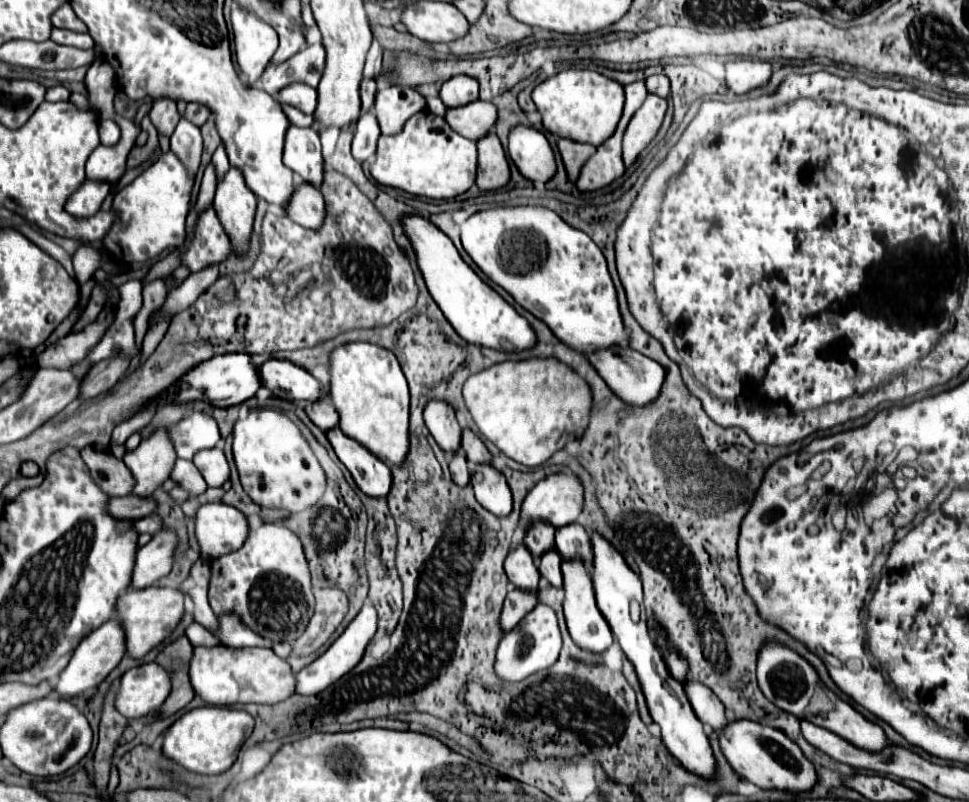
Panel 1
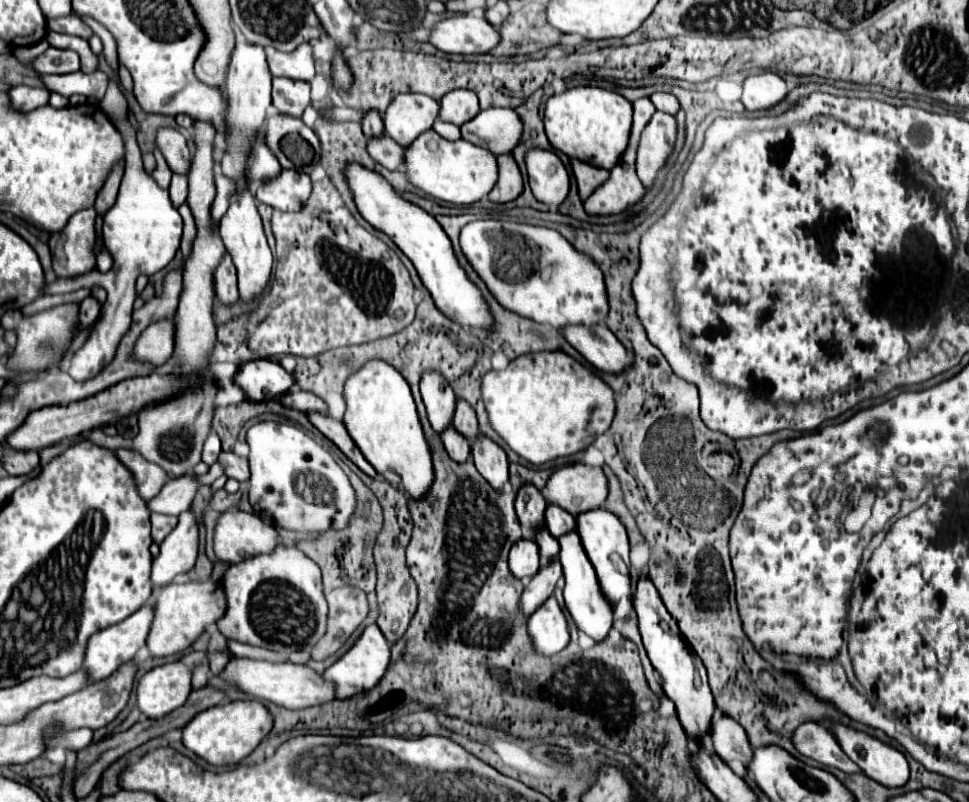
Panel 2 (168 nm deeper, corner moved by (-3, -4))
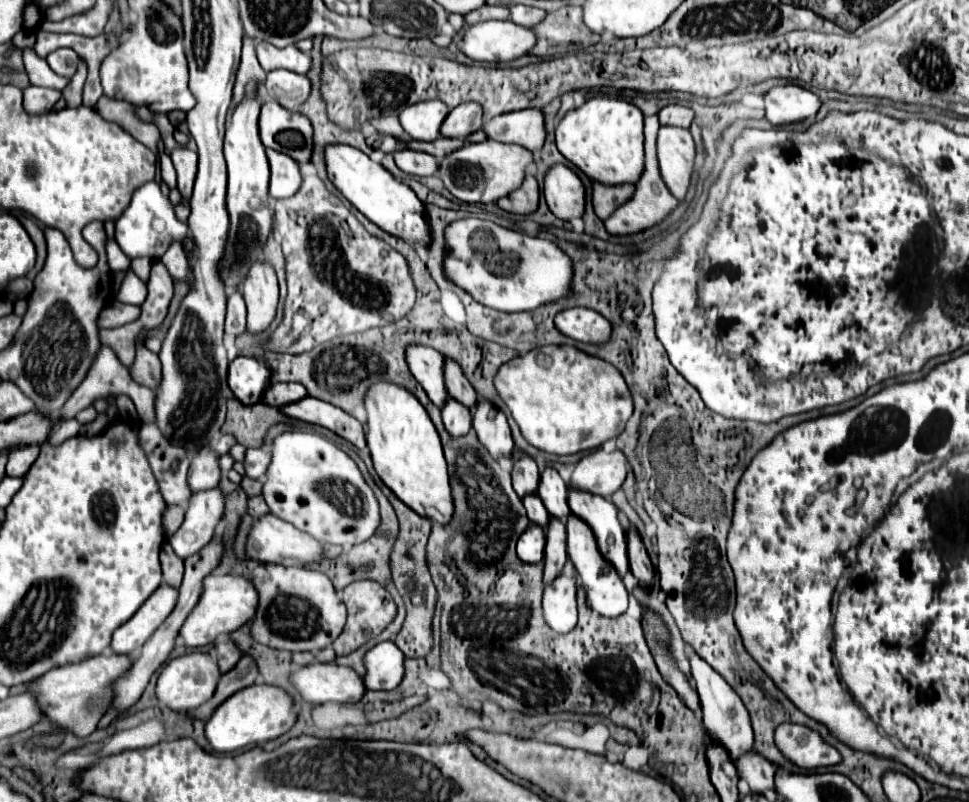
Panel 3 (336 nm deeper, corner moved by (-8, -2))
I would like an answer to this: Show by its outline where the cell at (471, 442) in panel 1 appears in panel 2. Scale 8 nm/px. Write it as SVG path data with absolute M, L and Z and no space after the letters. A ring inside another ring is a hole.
M459 400L457 402L457 410L455 410L455 418L453 418L453 428L465 436L469 442L473 442L477 436L479 436L479 428L477 428L477 418L475 418L475 412L473 408Z

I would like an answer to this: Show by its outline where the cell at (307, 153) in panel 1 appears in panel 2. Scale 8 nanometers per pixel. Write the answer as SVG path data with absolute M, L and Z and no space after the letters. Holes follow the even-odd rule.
M287 114L271 116L269 122L267 122L267 142L269 142L269 148L277 154L283 168L295 168L295 164L281 150L281 140L287 138L289 134L299 134L311 146L317 142L317 136L313 134L311 128L307 128L301 122L301 118L293 118L293 116L287 116Z

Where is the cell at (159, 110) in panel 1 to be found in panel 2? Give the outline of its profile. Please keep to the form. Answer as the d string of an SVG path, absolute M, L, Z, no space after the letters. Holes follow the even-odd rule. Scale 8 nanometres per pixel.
M163 126L157 130L157 146L163 152L169 168L179 174L187 174L189 168L189 150L187 140L177 128Z

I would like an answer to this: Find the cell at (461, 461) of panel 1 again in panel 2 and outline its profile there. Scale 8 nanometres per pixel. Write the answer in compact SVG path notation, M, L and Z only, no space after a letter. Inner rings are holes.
M453 428L445 430L445 434L441 434L441 440L445 444L449 458L453 458L457 464L463 464L463 462L469 460L471 444L465 442L465 438L461 438L461 434L457 434Z

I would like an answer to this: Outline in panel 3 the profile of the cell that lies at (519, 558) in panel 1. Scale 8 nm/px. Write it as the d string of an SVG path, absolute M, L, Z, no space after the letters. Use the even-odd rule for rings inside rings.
M530 524L526 532L518 540L518 556L524 562L540 562L544 556L544 546L546 546L546 532L538 524Z

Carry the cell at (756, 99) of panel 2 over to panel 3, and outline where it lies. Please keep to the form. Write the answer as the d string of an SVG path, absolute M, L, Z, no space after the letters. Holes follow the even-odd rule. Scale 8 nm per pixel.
M776 86L766 96L766 118L774 126L796 124L818 114L822 100L800 86Z

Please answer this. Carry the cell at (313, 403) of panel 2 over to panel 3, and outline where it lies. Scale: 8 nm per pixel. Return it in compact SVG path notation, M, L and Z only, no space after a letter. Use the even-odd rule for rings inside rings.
M278 382L278 384L270 384L264 390L262 402L270 404L274 408L280 408L280 406L296 402L304 396L306 396L306 390L302 390L302 384L282 384L282 382Z

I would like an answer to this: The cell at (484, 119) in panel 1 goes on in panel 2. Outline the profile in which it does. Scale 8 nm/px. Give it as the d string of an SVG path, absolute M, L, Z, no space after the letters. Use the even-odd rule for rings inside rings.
M487 108L461 126L461 138L493 154L509 154L521 138L521 120L511 108Z

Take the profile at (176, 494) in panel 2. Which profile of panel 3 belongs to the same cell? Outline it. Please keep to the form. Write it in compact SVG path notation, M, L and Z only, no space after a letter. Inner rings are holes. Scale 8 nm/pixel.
M212 444L198 450L192 458L190 470L188 470L188 484L192 492L208 490L218 486L220 482L220 466L218 466L218 454L214 452Z

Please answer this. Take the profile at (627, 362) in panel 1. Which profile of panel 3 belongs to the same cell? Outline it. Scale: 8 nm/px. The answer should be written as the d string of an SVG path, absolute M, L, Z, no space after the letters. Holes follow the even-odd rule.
M568 308L556 314L556 328L580 342L600 344L610 338L610 322L590 308Z

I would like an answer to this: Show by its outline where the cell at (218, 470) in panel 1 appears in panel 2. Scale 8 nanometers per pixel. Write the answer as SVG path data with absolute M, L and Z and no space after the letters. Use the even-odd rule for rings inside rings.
M221 452L217 462L221 464L223 468L223 474L227 478L233 478L237 482L245 482L249 478L249 464L247 464L247 458L241 458L233 452Z

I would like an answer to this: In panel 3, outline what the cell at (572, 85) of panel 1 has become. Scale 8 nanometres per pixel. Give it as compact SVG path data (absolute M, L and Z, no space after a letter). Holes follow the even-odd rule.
M596 96L568 112L556 128L556 144L562 156L590 180L606 186L636 184L644 172L644 116L634 104L620 98Z

